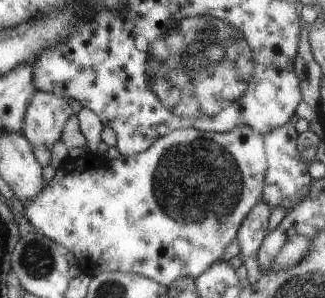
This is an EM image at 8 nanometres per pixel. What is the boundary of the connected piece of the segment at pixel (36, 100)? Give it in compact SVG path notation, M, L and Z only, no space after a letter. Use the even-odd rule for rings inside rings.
M37 90L31 96L27 109L24 111L21 133L33 147L45 145L45 147L51 148L55 141L61 140L65 123L73 113L69 101L65 98Z

